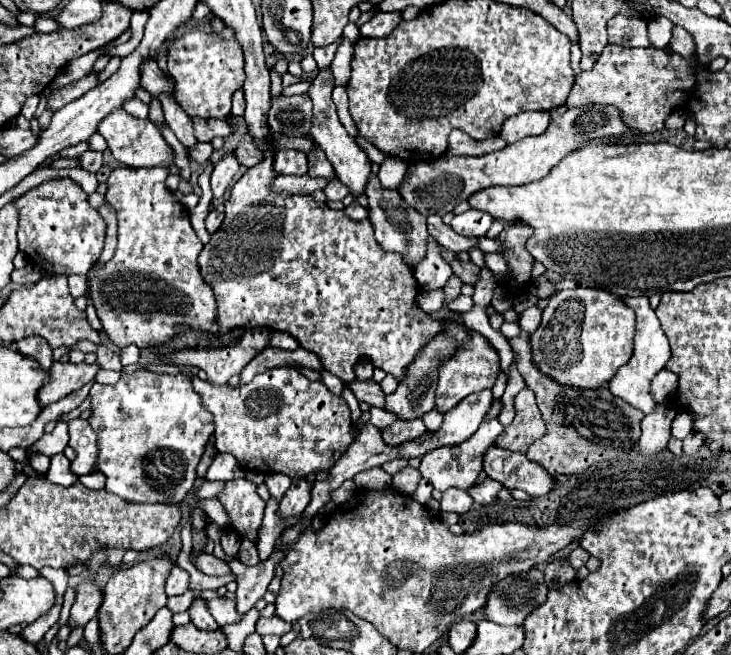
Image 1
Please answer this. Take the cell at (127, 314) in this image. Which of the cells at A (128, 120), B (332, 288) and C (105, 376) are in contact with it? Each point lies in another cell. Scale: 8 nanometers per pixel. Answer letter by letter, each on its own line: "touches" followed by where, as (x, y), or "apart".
A: touches (149, 167)
B: touches (211, 289)
C: apart

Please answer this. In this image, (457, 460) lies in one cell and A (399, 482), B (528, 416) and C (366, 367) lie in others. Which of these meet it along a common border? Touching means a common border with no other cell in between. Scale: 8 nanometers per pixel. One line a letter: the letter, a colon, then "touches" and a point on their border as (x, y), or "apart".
A: touches (420, 474)
B: touches (497, 436)
C: apart

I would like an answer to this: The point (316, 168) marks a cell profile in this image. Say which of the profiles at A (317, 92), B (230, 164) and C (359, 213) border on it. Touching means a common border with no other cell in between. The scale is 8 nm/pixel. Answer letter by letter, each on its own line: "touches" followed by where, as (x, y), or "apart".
A: touches (328, 160)
B: apart
C: apart

